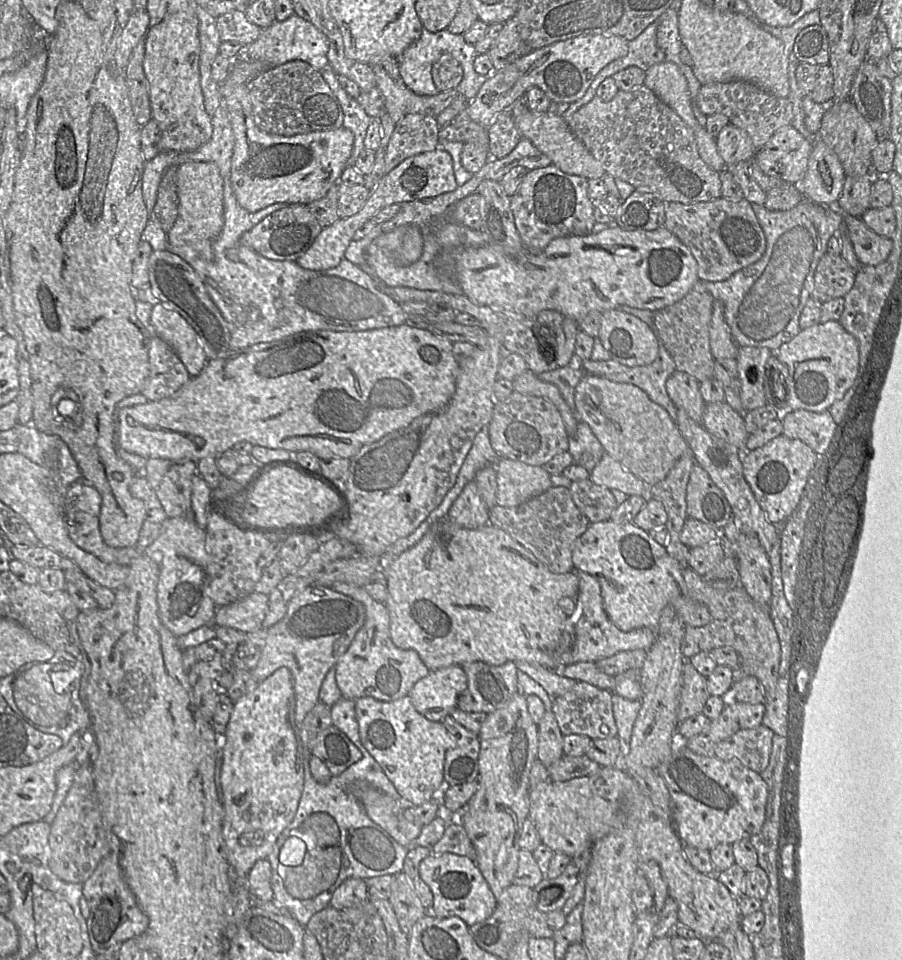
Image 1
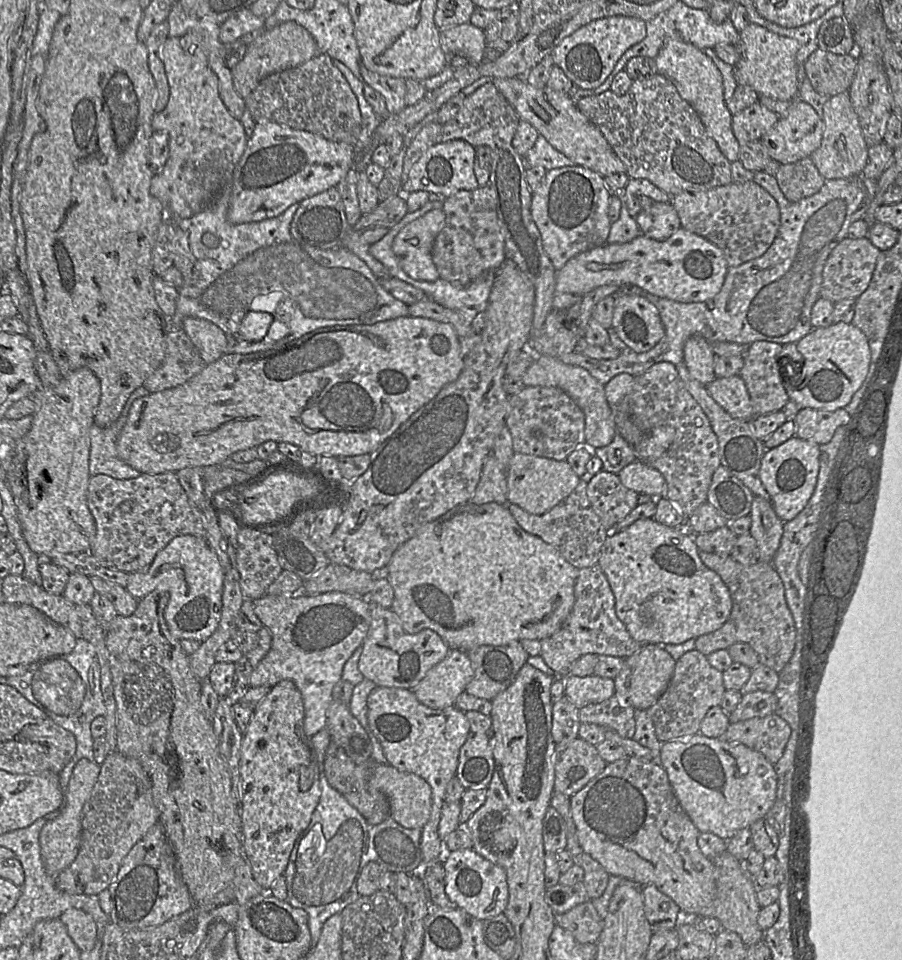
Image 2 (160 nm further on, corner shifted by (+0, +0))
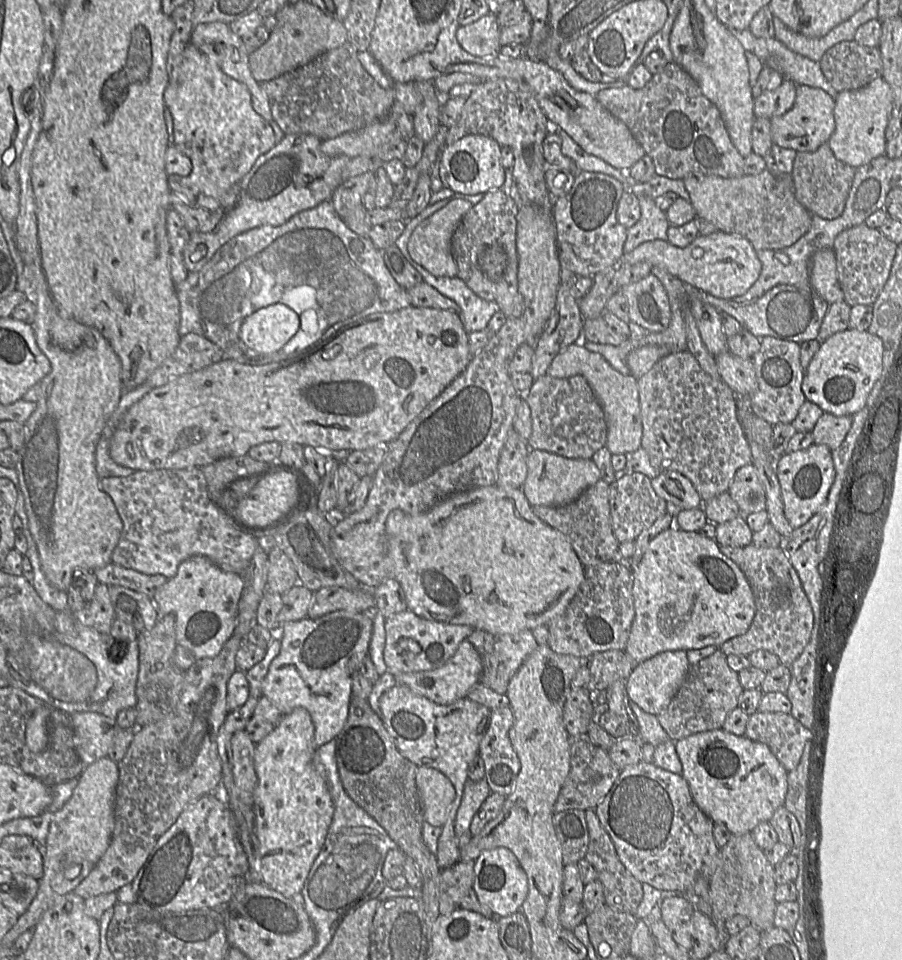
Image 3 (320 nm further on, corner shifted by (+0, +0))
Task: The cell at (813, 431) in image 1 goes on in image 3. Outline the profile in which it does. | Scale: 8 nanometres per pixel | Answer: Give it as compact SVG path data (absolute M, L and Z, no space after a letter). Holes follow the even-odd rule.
M824 412L811 431L814 443L826 445L831 450L837 448L845 439L851 424L852 416Z

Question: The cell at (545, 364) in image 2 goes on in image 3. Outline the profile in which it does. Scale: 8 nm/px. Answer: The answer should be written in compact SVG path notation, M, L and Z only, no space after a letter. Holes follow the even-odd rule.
M570 345L552 361L546 376L569 378L583 376L599 401L607 424L605 448L612 455L626 455L641 448L643 433L641 407L637 379L633 375L622 375L600 354L588 351L584 345Z

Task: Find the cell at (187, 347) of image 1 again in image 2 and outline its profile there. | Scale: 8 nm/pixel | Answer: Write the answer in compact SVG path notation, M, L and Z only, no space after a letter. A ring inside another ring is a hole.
M187 317L182 321L180 328L188 335L207 365L226 354L226 335L213 323Z

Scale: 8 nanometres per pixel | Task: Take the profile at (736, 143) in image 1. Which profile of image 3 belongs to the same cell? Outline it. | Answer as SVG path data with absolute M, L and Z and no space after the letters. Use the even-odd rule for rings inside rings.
M785 80L777 89L762 92L754 100L755 118L773 119L790 110L795 102L797 86L792 80Z

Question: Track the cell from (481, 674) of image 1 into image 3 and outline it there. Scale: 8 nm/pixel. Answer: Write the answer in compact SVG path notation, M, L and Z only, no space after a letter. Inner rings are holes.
M525 629L514 634L496 635L484 630L474 630L466 639L479 653L483 665L480 683L499 694L505 694L511 678L538 644L532 630Z

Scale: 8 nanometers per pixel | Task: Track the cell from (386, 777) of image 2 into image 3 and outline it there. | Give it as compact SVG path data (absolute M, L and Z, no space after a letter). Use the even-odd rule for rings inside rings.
M418 767L416 785L424 808L424 819L429 825L442 827L455 799L455 788L439 770Z

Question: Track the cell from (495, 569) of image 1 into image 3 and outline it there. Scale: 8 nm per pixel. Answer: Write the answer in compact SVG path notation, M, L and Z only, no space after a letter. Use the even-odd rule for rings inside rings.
M496 485L476 488L449 497L436 504L429 511L418 515L394 510L386 521L386 539L389 578L396 579L401 585L409 611L427 620L453 625L468 625L475 630L484 630L496 635L514 634L525 629L533 630L541 625L547 626L565 611L584 579L585 567L573 550L569 538L544 523L534 514L522 488L502 489Z

